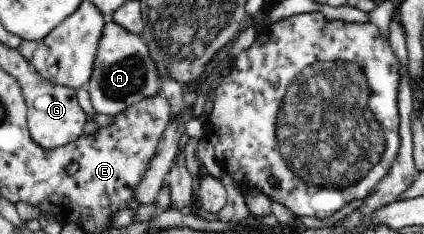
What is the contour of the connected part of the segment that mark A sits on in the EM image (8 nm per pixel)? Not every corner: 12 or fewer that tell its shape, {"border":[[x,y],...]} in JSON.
{"border":[[103,27],[89,80],[95,113],[157,95],[140,35]]}

